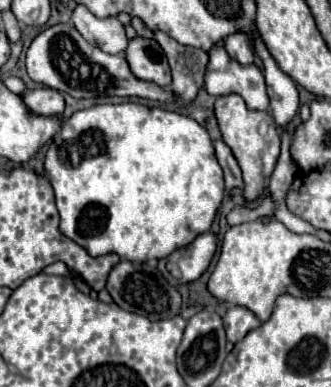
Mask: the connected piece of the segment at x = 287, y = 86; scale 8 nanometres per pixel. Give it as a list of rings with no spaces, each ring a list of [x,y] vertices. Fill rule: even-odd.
[[[259,35],[251,37],[251,45],[263,61],[263,73],[267,79],[267,93],[271,99],[271,113],[275,117],[275,123],[279,127],[285,127],[295,117],[295,113],[299,109],[297,85],[287,73],[283,73],[279,69],[279,65],[271,57],[271,53],[267,51],[267,47]]]

